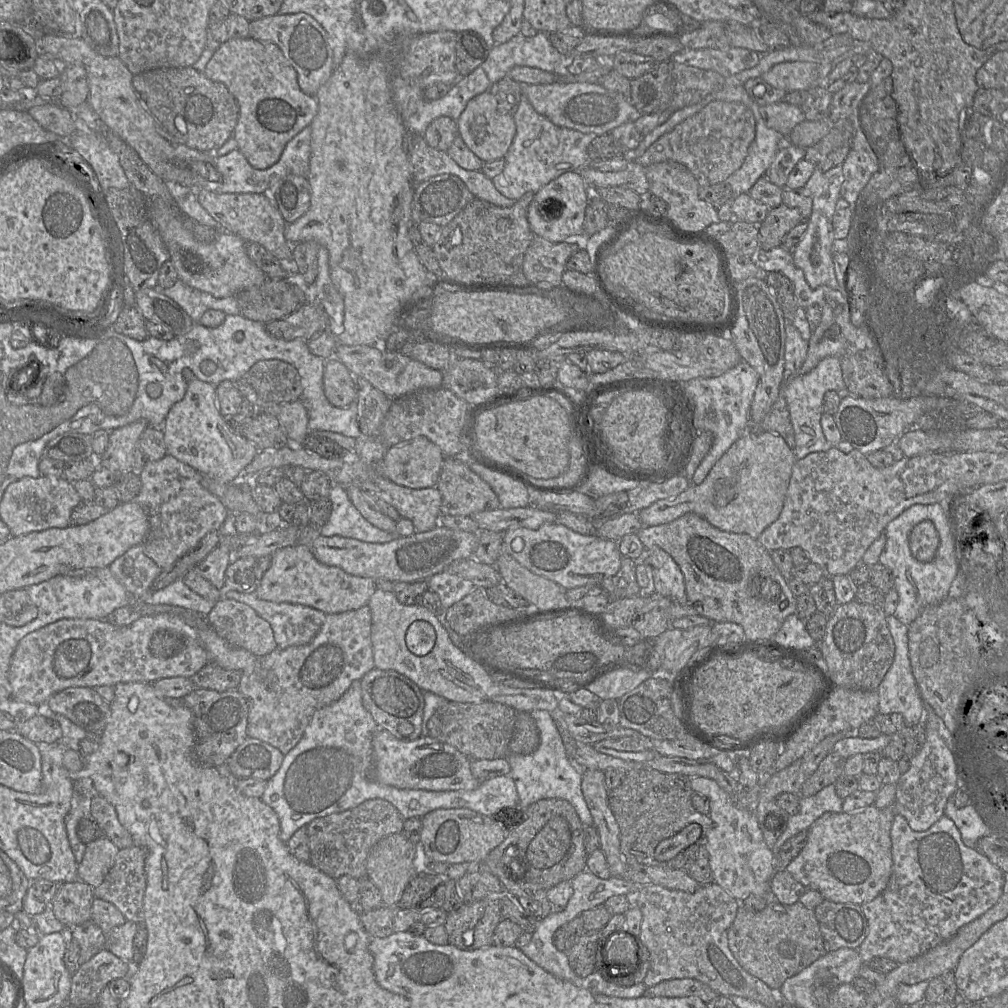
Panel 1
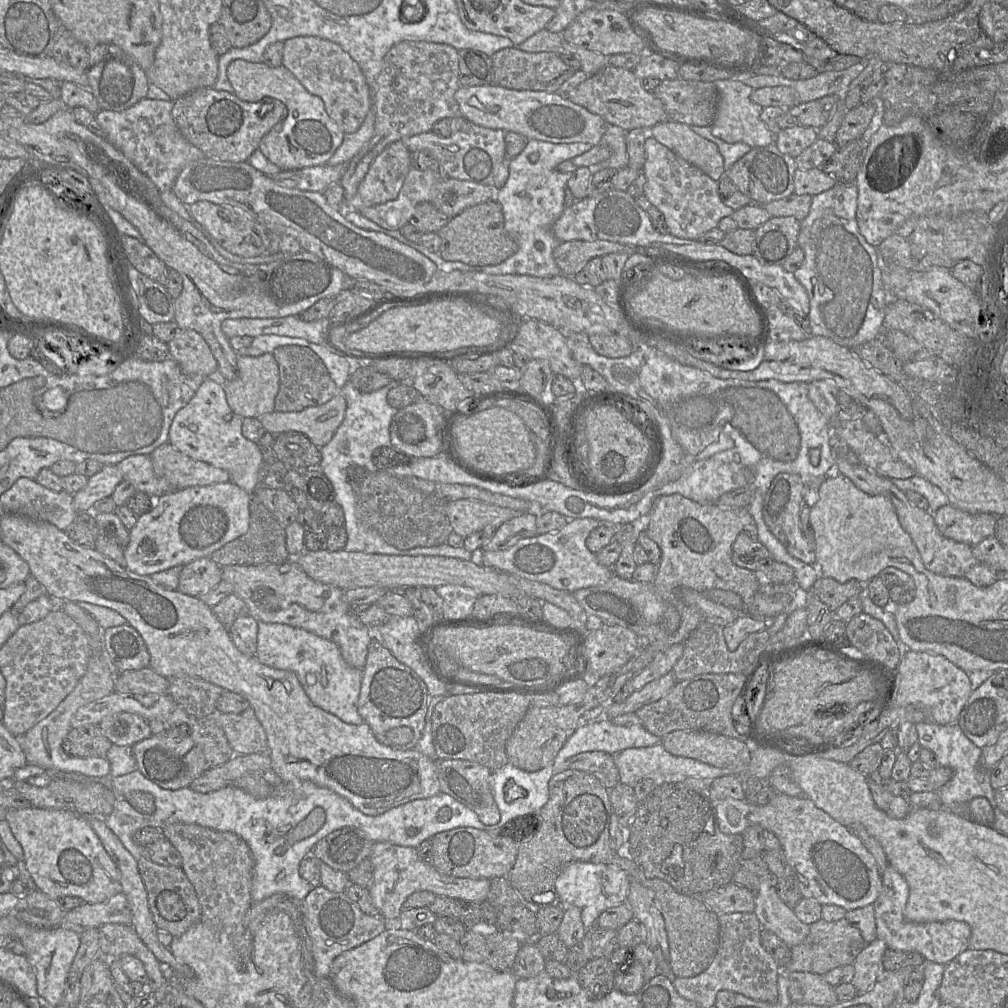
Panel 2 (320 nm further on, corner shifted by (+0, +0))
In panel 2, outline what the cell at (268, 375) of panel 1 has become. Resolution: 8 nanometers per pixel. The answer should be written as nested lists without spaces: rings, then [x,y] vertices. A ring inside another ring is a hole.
[[[301,345],[280,346],[272,354],[277,361],[280,374],[275,411],[301,411],[307,407],[322,405],[340,393],[340,389],[331,379],[325,364],[311,348]]]

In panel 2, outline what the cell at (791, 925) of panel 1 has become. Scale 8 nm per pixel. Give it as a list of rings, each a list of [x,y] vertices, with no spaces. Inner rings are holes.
[[[821,918],[810,924],[807,937],[791,948],[788,968],[781,972],[810,972],[823,975],[839,966],[853,964],[866,945],[860,931],[845,918],[838,921],[826,921]]]

